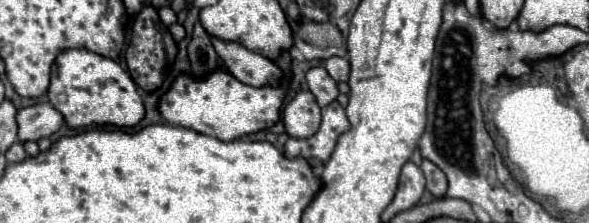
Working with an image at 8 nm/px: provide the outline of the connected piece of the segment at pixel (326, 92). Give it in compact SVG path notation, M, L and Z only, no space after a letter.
M322 66L310 68L310 72L306 74L306 82L308 82L310 92L316 96L316 102L320 108L324 108L336 100L336 96L338 96L336 82L328 76L328 72Z

